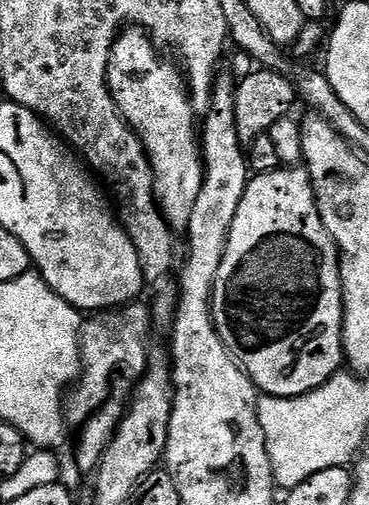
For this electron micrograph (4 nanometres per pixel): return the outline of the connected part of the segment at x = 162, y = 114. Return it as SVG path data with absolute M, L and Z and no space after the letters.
M130 25L114 40L108 61L106 80L118 112L126 119L127 125L138 134L146 154L150 156L150 168L154 174L154 197L158 208L166 218L166 224L175 232L185 232L188 221L192 221L192 205L202 184L202 161L200 158L200 139L196 134L196 112L190 102L190 92L184 82L184 75L177 66L161 59L159 48L145 31Z

